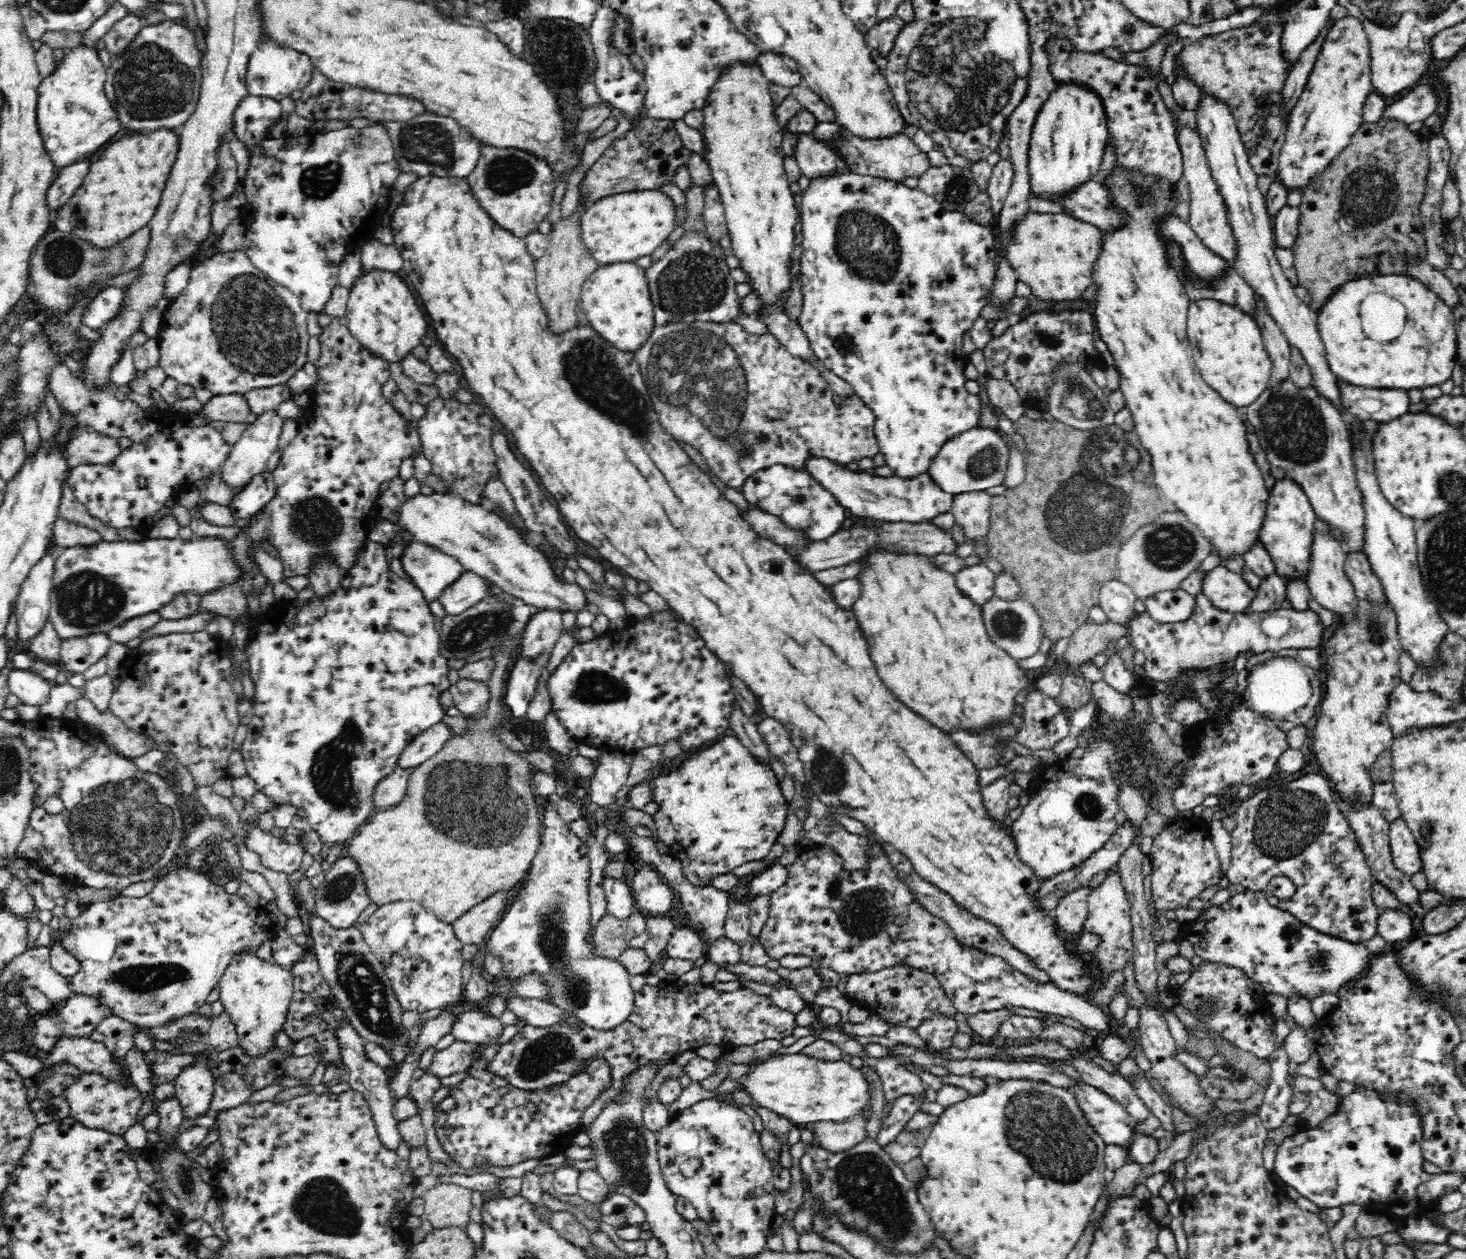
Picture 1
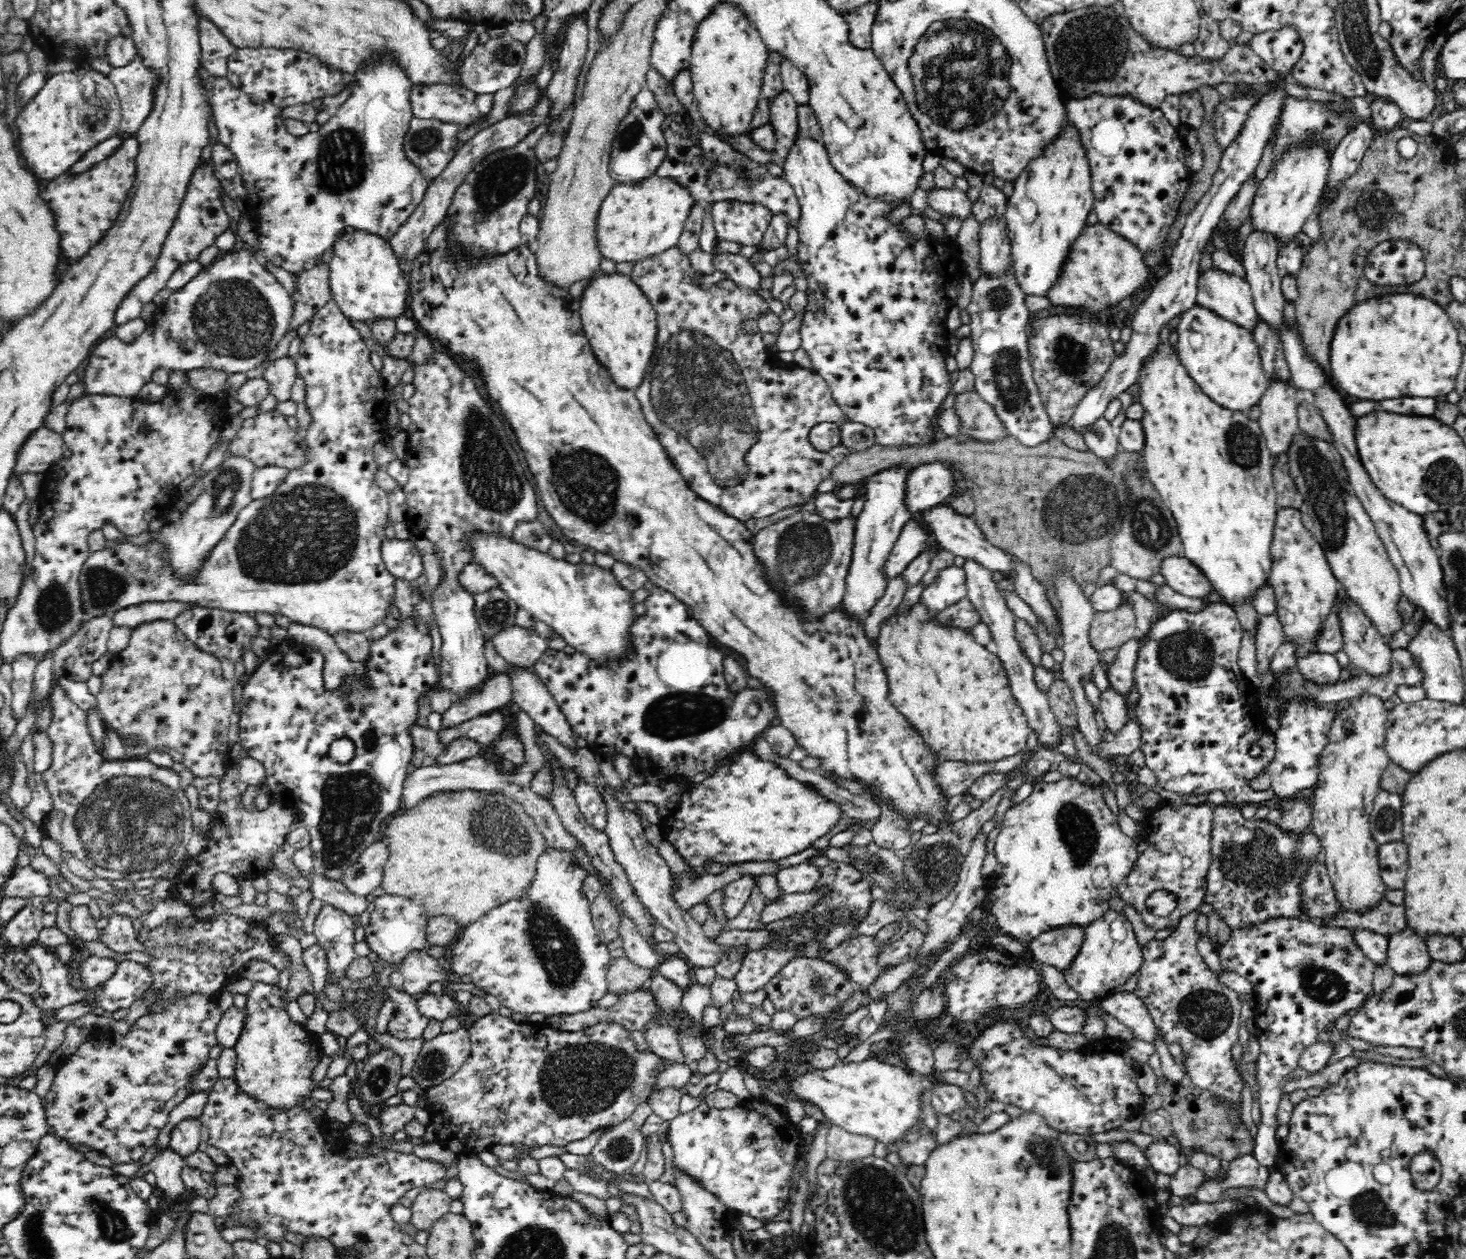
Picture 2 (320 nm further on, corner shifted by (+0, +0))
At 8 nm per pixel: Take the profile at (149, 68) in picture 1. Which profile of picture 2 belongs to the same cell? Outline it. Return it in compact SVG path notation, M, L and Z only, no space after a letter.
M137 54L128 65L112 67L107 78L117 91L122 120L119 130L135 134L154 110L154 99L163 75L146 67L144 58Z

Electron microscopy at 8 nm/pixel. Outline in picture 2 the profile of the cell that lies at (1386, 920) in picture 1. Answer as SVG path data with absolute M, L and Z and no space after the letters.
M1404 927L1388 935L1387 959L1395 974L1418 974L1424 972L1432 960L1425 940L1412 927Z

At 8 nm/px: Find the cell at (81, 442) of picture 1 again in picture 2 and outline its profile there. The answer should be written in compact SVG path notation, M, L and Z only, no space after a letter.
M39 428L22 446L14 473L45 473L62 460L65 449L63 433Z

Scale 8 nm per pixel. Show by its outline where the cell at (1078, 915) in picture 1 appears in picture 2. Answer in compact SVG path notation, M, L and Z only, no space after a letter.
M1067 924L1049 928L1031 938L1027 949L1043 964L1063 971L1076 958L1085 937L1085 928L1078 924Z

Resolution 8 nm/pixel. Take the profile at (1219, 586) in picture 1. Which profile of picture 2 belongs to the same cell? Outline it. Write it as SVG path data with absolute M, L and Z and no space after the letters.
M1168 558L1163 563L1164 582L1176 592L1192 598L1206 601L1215 600L1217 597L1214 585L1207 579L1206 574L1188 558Z

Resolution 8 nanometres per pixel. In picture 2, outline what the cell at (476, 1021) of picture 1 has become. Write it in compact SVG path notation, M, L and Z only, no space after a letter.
M431 994L416 995L416 1002L419 1012L428 1017L428 1019L444 1022L446 1018L459 1017L465 1021L465 1013L463 1007L456 1002L453 994Z

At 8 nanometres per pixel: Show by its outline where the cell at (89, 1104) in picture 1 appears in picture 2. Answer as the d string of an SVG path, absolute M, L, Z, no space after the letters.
M193 995L175 1001L164 1013L138 1018L128 1034L102 1030L91 1032L87 1042L77 1046L76 1052L55 1071L44 1106L49 1133L102 1151L116 1164L139 1161L146 1150L156 1144L160 1130L168 1122L169 1113L190 1095L186 1088L191 1078L202 1070L211 1049L218 1045L215 1032L222 1014L214 997Z

